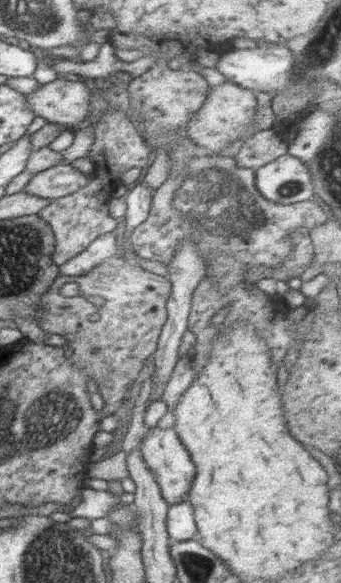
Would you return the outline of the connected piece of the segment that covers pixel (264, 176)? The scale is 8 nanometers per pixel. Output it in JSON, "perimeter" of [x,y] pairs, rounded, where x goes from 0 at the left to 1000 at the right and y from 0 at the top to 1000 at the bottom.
{"perimeter":[[[839,262],[748,297],[760,331],[792,346],[848,352],[924,341],[912,297],[862,266]]]}

